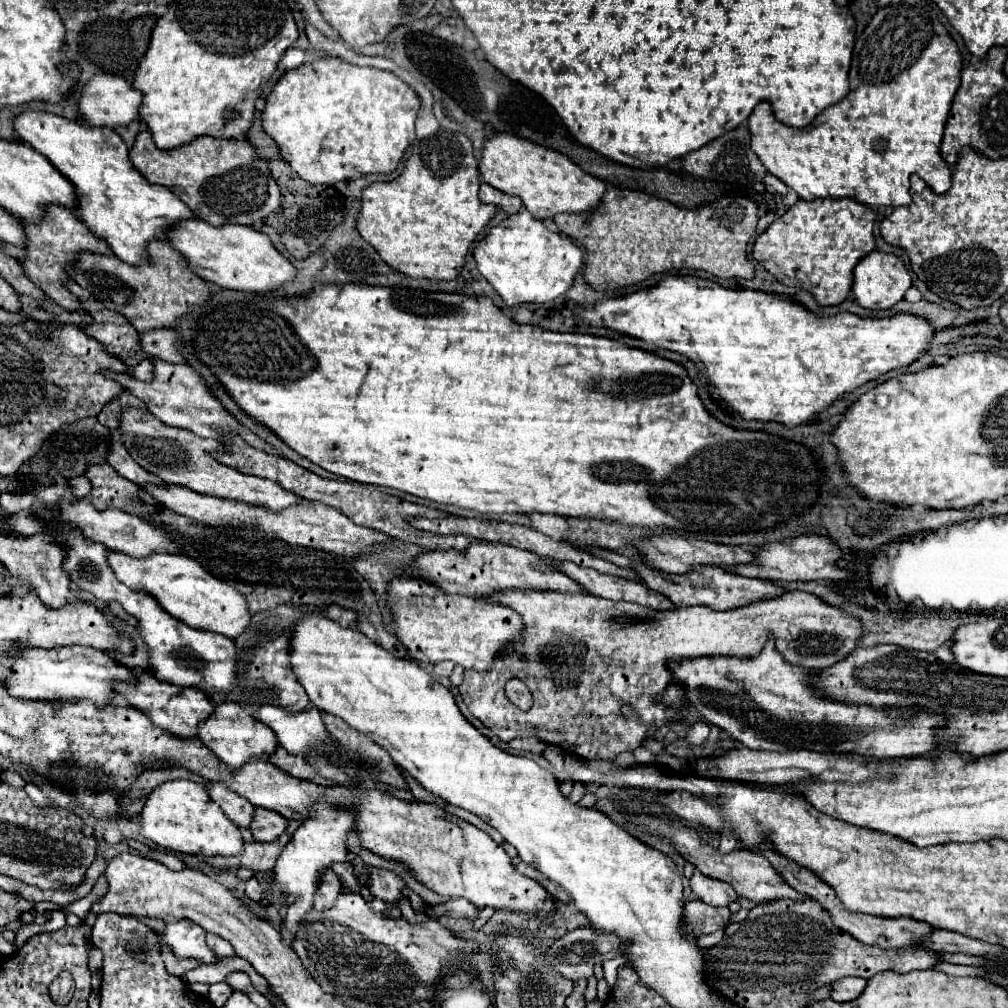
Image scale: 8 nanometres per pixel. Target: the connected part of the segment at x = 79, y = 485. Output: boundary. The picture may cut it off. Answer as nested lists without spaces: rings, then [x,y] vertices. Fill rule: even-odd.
[[[86,475],[72,479],[72,485],[70,485],[70,487],[74,489],[74,493],[76,493],[78,497],[88,497],[90,491],[92,491],[92,483],[90,483],[90,479],[88,479]]]

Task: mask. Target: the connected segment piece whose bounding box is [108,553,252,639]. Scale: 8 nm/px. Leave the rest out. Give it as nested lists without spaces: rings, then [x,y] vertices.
[[[112,553],[108,557],[110,567],[114,569],[118,581],[132,589],[142,589],[154,595],[162,607],[176,619],[184,621],[186,625],[194,629],[206,629],[220,633],[228,639],[236,639],[244,633],[244,629],[250,625],[250,611],[246,597],[230,587],[228,583],[216,579],[208,571],[202,569],[202,565],[188,555],[168,555],[168,553],[156,553],[146,559],[128,557],[122,553]]]

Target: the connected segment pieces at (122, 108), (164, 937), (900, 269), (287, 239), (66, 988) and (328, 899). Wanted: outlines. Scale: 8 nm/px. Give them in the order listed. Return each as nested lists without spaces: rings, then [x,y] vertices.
[[[98,73],[94,75],[82,95],[80,95],[80,115],[90,121],[90,125],[96,127],[118,127],[118,125],[128,125],[136,119],[140,119],[140,105],[142,105],[142,93],[132,87],[130,81],[124,77],[112,75],[112,73]]]
[[[190,919],[178,923],[165,923],[160,933],[160,945],[170,945],[178,957],[196,957],[204,963],[214,963],[218,957],[204,941],[206,931]]]
[[[872,251],[868,253],[854,269],[854,285],[852,293],[856,301],[866,309],[890,309],[898,301],[904,299],[904,293],[912,287],[912,277],[904,265],[904,261],[894,253]]]
[[[284,233],[284,235],[282,235],[282,243],[284,243],[284,247],[286,247],[294,257],[298,257],[298,259],[310,257],[310,249],[308,249],[308,245],[306,245],[304,239],[300,239],[300,237],[292,235],[292,233]]]
[[[60,973],[60,977],[50,987],[50,993],[60,1003],[70,1001],[70,995],[74,993],[74,981],[72,981],[72,977],[68,973]]]
[[[334,871],[326,873],[326,877],[322,877],[322,889],[314,900],[314,909],[328,911],[336,903],[336,899],[340,897],[340,893],[342,893],[342,883],[340,883],[338,875]]]

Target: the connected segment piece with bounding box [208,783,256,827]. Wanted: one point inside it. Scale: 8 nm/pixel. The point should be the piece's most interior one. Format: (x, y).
(237, 809)

